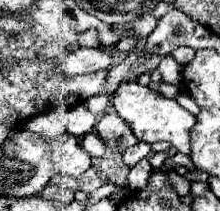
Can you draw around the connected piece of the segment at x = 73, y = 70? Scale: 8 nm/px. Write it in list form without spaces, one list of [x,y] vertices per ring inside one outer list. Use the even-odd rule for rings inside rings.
[[[81,47],[57,63],[59,63],[65,77],[75,77],[75,75],[95,73],[99,69],[107,69],[111,65],[111,57],[105,51]]]

